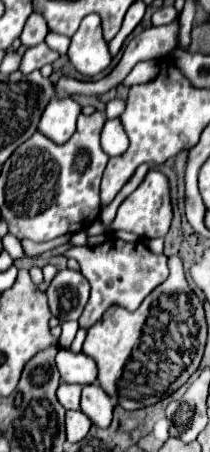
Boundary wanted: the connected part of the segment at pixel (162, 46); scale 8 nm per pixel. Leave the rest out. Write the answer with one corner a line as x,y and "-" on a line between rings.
178,22
168,24
168,26
148,28
148,30
144,30
142,34
134,36
134,38
128,42
122,60
118,62
118,66
116,66
108,76
104,76
104,78
98,80
98,82
78,82
78,80
72,80
72,78
60,78
60,82
56,84
56,92
66,90
68,94
84,94
84,96
92,96
92,94
96,94
96,96
100,96
100,94
108,92
110,88
116,88
116,86
124,80
124,76
128,76
128,72
134,68
134,64
144,62
144,60
164,58
164,56
168,56
172,50
176,50
176,48
178,48
178,34
180,34
180,24
178,24

